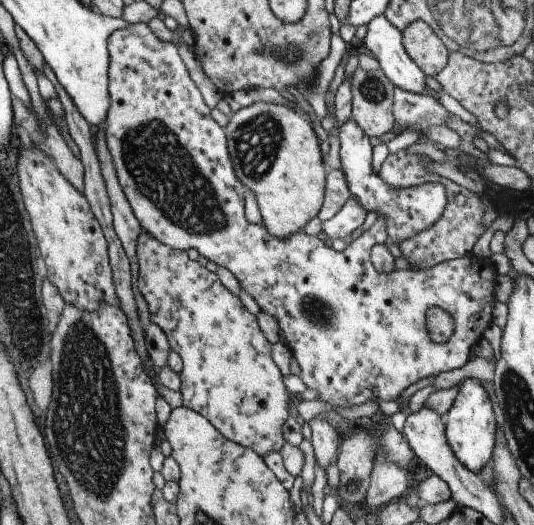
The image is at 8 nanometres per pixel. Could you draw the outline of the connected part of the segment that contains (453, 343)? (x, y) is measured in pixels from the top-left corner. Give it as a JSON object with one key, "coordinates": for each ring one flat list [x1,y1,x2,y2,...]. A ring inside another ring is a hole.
{"coordinates":[[137,23,113,31,108,38,107,48,110,56,108,84,110,107,105,119,106,145,108,145,108,151,112,155,112,163,114,163,114,169,116,169,116,175,118,175,122,191,124,191,124,195,126,195,136,219,138,219,142,228,150,233,152,237,158,239,160,243,164,243,164,245,168,245,168,247,176,251,187,252,189,249,196,249,199,255,206,257,208,261,216,263,218,267,228,269,238,280,241,289,256,300,261,311,276,319,282,341,289,346,293,357,296,358,300,366,300,375,298,377,308,389,315,390,318,393,320,401,328,402,338,407,358,406,369,400,378,404,382,403,382,401,398,402,402,397,402,393,420,379,426,379,426,377,432,375,436,376,439,373,444,373,444,371,458,369,469,361,468,353,470,353,470,349,476,342,483,340,482,333,493,323,492,311,494,311,494,304,497,301,494,295,494,288,498,274,493,264,490,263,489,258,477,257,470,253,458,259,439,263,434,267,430,267,430,269,394,270,390,273,379,273,370,262,370,249,376,243,386,243,388,241,386,225,384,225,386,221,382,217,377,219,370,229,363,232,361,237,356,240,348,240,347,247,343,252,327,247,318,236,306,234,304,228,298,233,290,235,288,239,282,240,270,235,270,231,266,231,266,227,262,223,260,225,248,223,246,221,245,197,249,190,236,177,236,171,234,171,234,165,232,165,232,159,230,159,230,153,228,153,225,129,212,118,210,107,204,102,200,90,190,78,188,70,184,66,184,61,178,54,179,47,174,45,173,42,160,41,152,33,148,25],[431,307,441,308,454,319,454,332,446,343,432,341,428,331,426,331,426,311]]}

